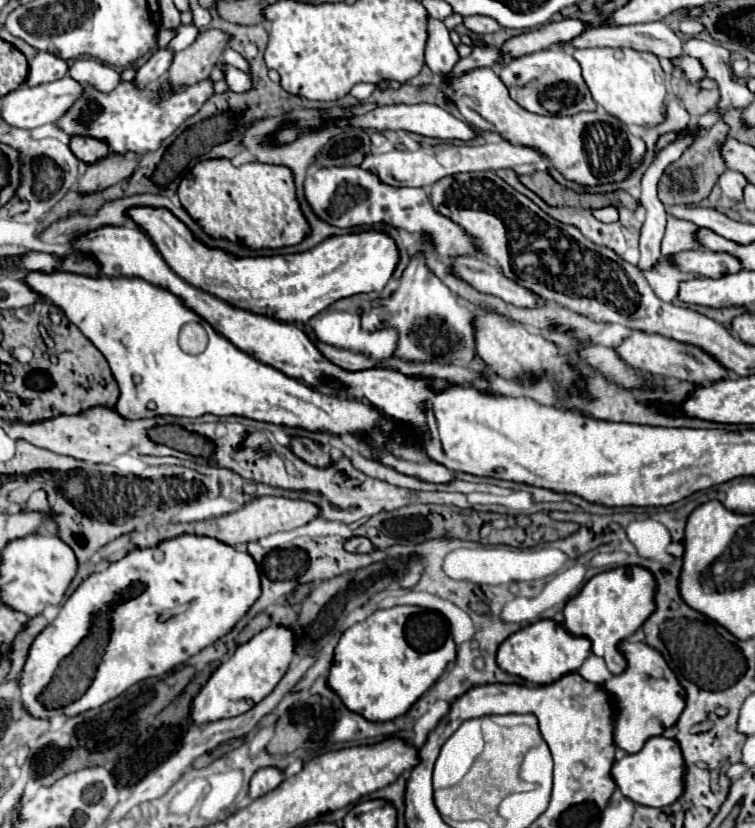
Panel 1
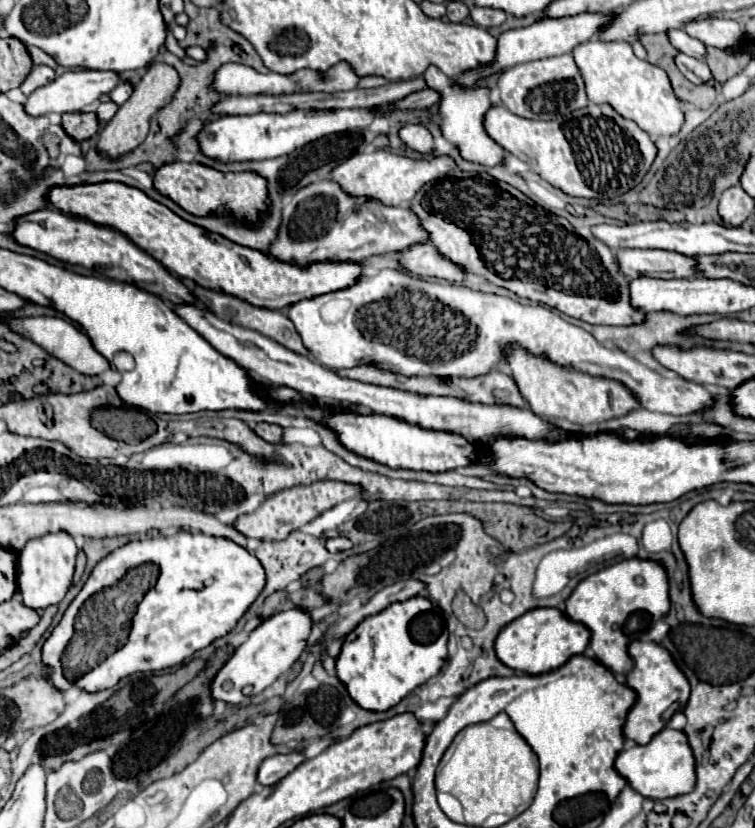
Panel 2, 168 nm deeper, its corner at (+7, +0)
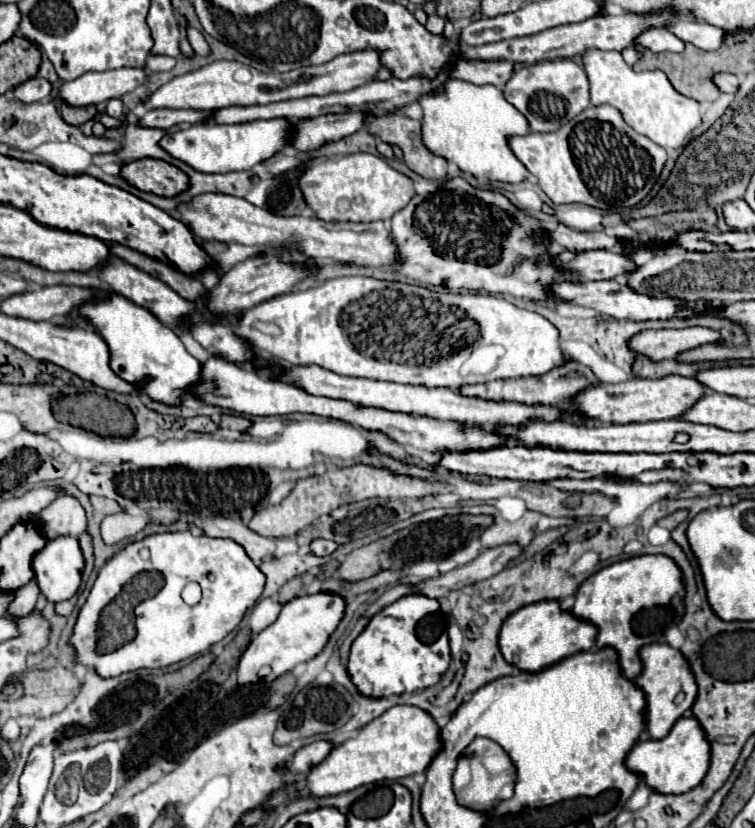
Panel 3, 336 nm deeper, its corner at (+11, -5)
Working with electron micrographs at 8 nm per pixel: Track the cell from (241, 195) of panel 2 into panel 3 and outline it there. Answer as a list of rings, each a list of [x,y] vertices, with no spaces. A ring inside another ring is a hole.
[[[141,158],[125,164],[121,176],[135,188],[165,198],[173,198],[189,188],[189,178],[185,172],[169,162],[155,158]]]

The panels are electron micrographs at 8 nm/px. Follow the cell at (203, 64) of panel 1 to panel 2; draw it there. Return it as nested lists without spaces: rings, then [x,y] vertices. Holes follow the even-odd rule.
[[[153,63],[145,77],[139,81],[139,85],[135,87],[133,95],[129,97],[129,101],[125,105],[119,107],[119,111],[115,113],[115,117],[101,129],[101,137],[99,137],[99,143],[97,143],[97,149],[109,157],[117,157],[117,155],[123,155],[131,149],[135,149],[139,143],[143,143],[145,135],[147,135],[147,127],[149,127],[149,119],[151,115],[167,105],[173,97],[173,93],[177,91],[179,87],[179,75],[177,71],[171,67],[171,65],[165,65],[165,63]]]

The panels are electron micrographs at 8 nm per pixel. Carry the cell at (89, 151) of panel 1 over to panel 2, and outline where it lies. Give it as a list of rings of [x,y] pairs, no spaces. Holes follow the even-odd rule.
[[[65,113],[63,115],[63,129],[79,141],[93,137],[99,129],[95,113]]]

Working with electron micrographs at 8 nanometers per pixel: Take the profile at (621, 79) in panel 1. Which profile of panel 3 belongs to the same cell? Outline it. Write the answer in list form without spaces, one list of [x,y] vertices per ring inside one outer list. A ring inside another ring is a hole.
[[[587,50],[583,54],[583,70],[591,84],[591,104],[611,104],[623,116],[623,120],[639,134],[651,138],[663,148],[681,148],[685,136],[699,126],[701,112],[699,102],[679,94],[661,70],[635,72],[619,52]]]

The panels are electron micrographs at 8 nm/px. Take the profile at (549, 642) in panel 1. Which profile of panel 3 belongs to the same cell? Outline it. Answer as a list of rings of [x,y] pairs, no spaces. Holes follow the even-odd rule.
[[[545,600],[523,606],[503,622],[499,634],[499,648],[503,658],[519,670],[541,672],[543,668],[549,668],[551,664],[557,664],[567,656],[591,650],[595,644],[595,636],[597,628],[593,624],[575,618],[571,612],[561,612],[559,602]]]

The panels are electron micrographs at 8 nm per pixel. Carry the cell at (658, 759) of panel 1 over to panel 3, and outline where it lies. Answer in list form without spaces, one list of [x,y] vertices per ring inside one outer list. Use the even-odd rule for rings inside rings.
[[[683,716],[663,740],[645,740],[635,744],[627,754],[625,766],[639,774],[643,782],[659,794],[685,794],[703,780],[709,768],[709,742],[699,722],[693,716]]]

